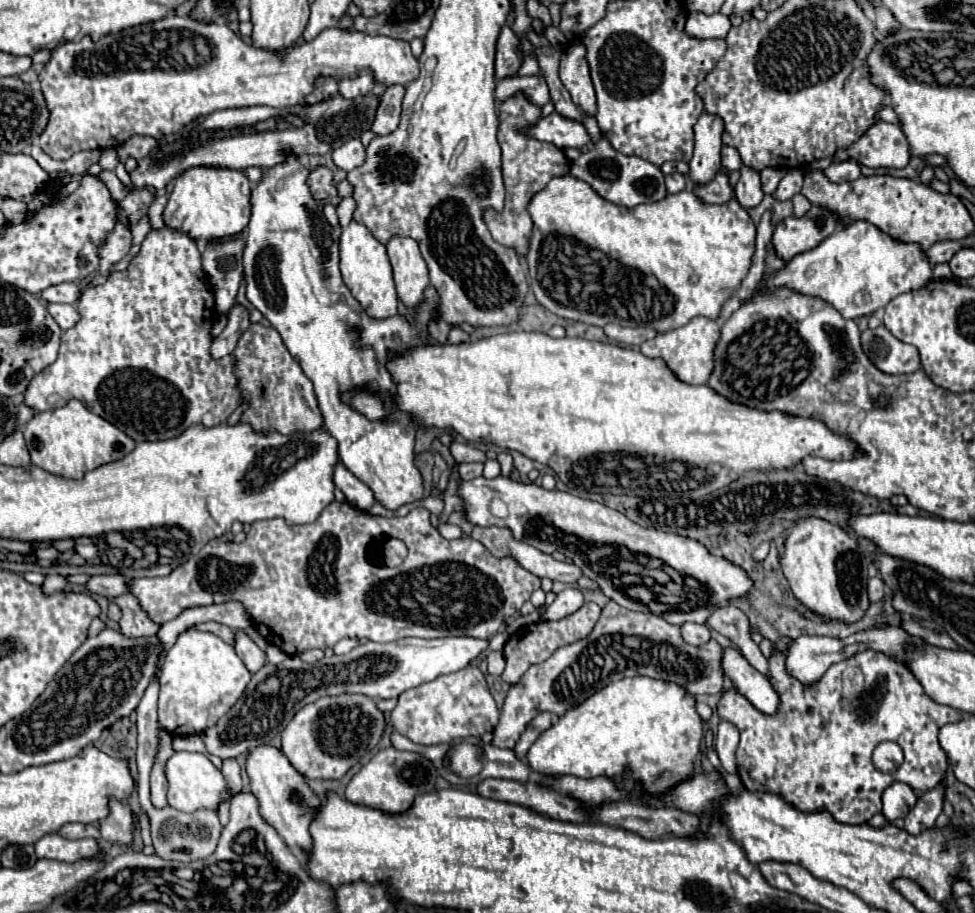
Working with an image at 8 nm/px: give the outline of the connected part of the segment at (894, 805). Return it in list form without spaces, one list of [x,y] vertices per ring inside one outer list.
[[[894,782],[882,796],[882,802],[884,802],[884,808],[882,808],[882,814],[894,822],[898,818],[902,818],[910,808],[914,808],[916,804],[916,794],[910,786],[906,784],[900,784],[900,782]]]

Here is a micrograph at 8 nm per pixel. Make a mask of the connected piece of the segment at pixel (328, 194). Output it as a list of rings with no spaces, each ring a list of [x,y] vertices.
[[[316,168],[310,172],[310,190],[314,192],[314,198],[318,202],[326,200],[332,204],[338,204],[338,194],[336,194],[336,184],[332,182],[332,172],[328,168]]]

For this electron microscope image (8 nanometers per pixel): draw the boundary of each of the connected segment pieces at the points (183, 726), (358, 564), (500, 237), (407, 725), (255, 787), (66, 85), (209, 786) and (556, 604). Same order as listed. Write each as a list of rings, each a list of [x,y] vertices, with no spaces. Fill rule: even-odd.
[[[198,630],[182,632],[168,650],[160,676],[160,726],[172,736],[202,734],[236,704],[250,682],[250,676],[250,670],[222,638]]]
[[[330,502],[322,514],[312,522],[312,524],[286,524],[282,518],[272,518],[272,520],[262,520],[262,522],[254,522],[246,540],[242,544],[234,544],[234,542],[222,542],[222,540],[212,540],[210,544],[206,544],[196,556],[192,556],[188,562],[184,562],[182,566],[174,568],[168,576],[162,578],[138,578],[134,580],[134,584],[130,586],[130,592],[138,598],[140,606],[150,614],[150,618],[158,624],[164,624],[168,620],[178,618],[184,610],[188,608],[196,608],[196,606],[208,606],[208,604],[222,604],[228,600],[240,600],[246,610],[250,612],[256,630],[270,642],[276,644],[280,650],[284,650],[286,654],[300,654],[304,650],[310,648],[328,648],[334,646],[338,640],[342,638],[368,638],[374,642],[394,642],[406,636],[418,636],[418,638],[440,638],[440,636],[474,636],[474,638],[490,638],[492,634],[498,632],[498,628],[504,624],[504,620],[508,616],[514,616],[516,610],[522,608],[522,604],[530,598],[530,594],[534,590],[540,588],[540,578],[538,576],[530,576],[530,572],[526,572],[524,568],[520,568],[518,564],[514,564],[514,560],[510,558],[494,558],[484,544],[480,544],[478,540],[464,536],[458,540],[446,540],[440,536],[440,532],[432,526],[430,522],[430,512],[422,506],[410,510],[404,518],[382,518],[382,516],[370,516],[346,502]],[[390,538],[400,538],[406,548],[408,548],[408,556],[404,558],[404,562],[396,568],[388,568],[384,564],[384,556],[382,556],[382,548],[386,544],[386,540]]]
[[[522,96],[518,100],[506,100],[502,102],[500,108],[500,148],[502,148],[502,176],[504,176],[504,186],[506,186],[506,202],[504,202],[504,212],[498,214],[494,210],[486,212],[486,224],[490,228],[492,238],[502,244],[516,248],[518,254],[526,254],[526,248],[530,244],[530,216],[526,212],[526,204],[530,196],[540,192],[550,178],[566,174],[570,170],[570,162],[564,156],[560,148],[554,144],[530,140],[528,136],[520,134],[518,130],[524,128],[526,124],[532,124],[534,120],[540,118],[540,108],[534,108],[534,104],[526,104]]]
[[[466,666],[458,672],[438,676],[432,682],[410,688],[398,696],[398,704],[390,714],[390,724],[396,732],[420,746],[452,742],[454,738],[482,736],[498,724],[498,706],[490,694],[488,682],[478,666]]]
[[[262,746],[254,748],[254,752],[248,752],[248,764],[246,772],[252,780],[250,790],[260,802],[260,812],[270,822],[280,838],[290,846],[290,848],[300,848],[304,854],[312,846],[312,838],[308,832],[308,824],[314,816],[314,810],[320,804],[320,798],[304,784],[302,776],[294,770],[294,766],[286,760],[286,756],[272,746]]]
[[[168,14],[166,18],[162,20],[156,20],[156,22],[148,22],[148,24],[140,24],[140,26],[132,26],[132,28],[126,28],[122,32],[112,32],[112,34],[106,34],[102,36],[100,40],[92,40],[90,36],[84,36],[82,40],[78,42],[64,42],[60,44],[58,48],[54,48],[50,52],[50,60],[44,64],[38,80],[42,84],[42,94],[46,98],[46,106],[48,106],[48,112],[50,112],[50,120],[44,128],[44,132],[40,134],[40,148],[54,160],[68,160],[72,154],[80,152],[80,150],[92,150],[92,148],[98,148],[98,150],[104,150],[104,148],[116,148],[120,146],[122,142],[126,142],[128,138],[136,136],[136,134],[146,134],[146,136],[154,136],[154,138],[162,138],[162,136],[168,136],[168,134],[174,134],[178,132],[180,128],[184,128],[186,124],[190,124],[192,120],[200,118],[200,116],[208,116],[210,112],[216,112],[216,110],[222,110],[222,108],[242,108],[242,106],[296,106],[304,100],[304,96],[308,96],[312,90],[314,90],[314,84],[318,78],[334,78],[336,82],[344,80],[344,78],[356,78],[360,70],[370,70],[374,80],[378,84],[384,84],[384,86],[394,86],[394,84],[410,84],[418,78],[420,74],[420,68],[418,68],[418,60],[414,58],[412,50],[410,50],[410,44],[406,40],[398,40],[398,38],[388,38],[388,36],[368,36],[364,32],[358,32],[358,30],[344,30],[340,26],[336,28],[326,28],[324,32],[320,32],[312,42],[304,42],[302,46],[294,46],[290,50],[286,50],[284,54],[274,54],[274,52],[266,52],[266,50],[260,50],[260,48],[254,48],[252,44],[246,44],[242,42],[226,24],[202,24],[198,20],[192,20],[190,16],[174,16],[174,14]]]
[[[174,752],[166,760],[166,778],[168,778],[168,804],[182,812],[194,812],[198,808],[218,808],[226,798],[226,782],[220,770],[200,752]]]
[[[566,588],[556,596],[556,600],[546,608],[543,620],[560,620],[574,614],[584,604],[584,594],[580,588]]]

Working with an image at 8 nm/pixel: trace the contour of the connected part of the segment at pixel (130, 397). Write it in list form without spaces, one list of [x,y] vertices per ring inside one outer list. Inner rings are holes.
[[[166,226],[162,230],[150,230],[150,234],[142,242],[140,254],[132,260],[132,264],[124,272],[112,272],[104,284],[94,286],[94,288],[86,288],[82,292],[82,298],[78,302],[78,312],[80,312],[80,322],[62,334],[62,344],[60,344],[56,362],[46,366],[44,372],[38,372],[32,378],[32,382],[28,384],[28,388],[24,390],[24,404],[28,408],[32,408],[34,412],[60,408],[68,400],[76,398],[82,404],[86,404],[88,408],[92,408],[94,414],[110,420],[110,424],[114,424],[122,432],[126,432],[134,442],[142,442],[142,440],[168,440],[168,438],[174,438],[174,436],[182,434],[186,428],[196,426],[196,424],[202,424],[206,428],[224,424],[228,420],[228,416],[240,406],[240,392],[236,388],[236,378],[232,372],[232,356],[226,356],[222,360],[214,360],[210,356],[212,338],[208,336],[208,332],[214,324],[216,304],[214,304],[214,290],[212,290],[210,282],[206,280],[206,272],[200,264],[200,252],[198,252],[194,240],[186,240],[186,236],[178,236],[178,232],[170,232],[170,228],[166,228]]]

